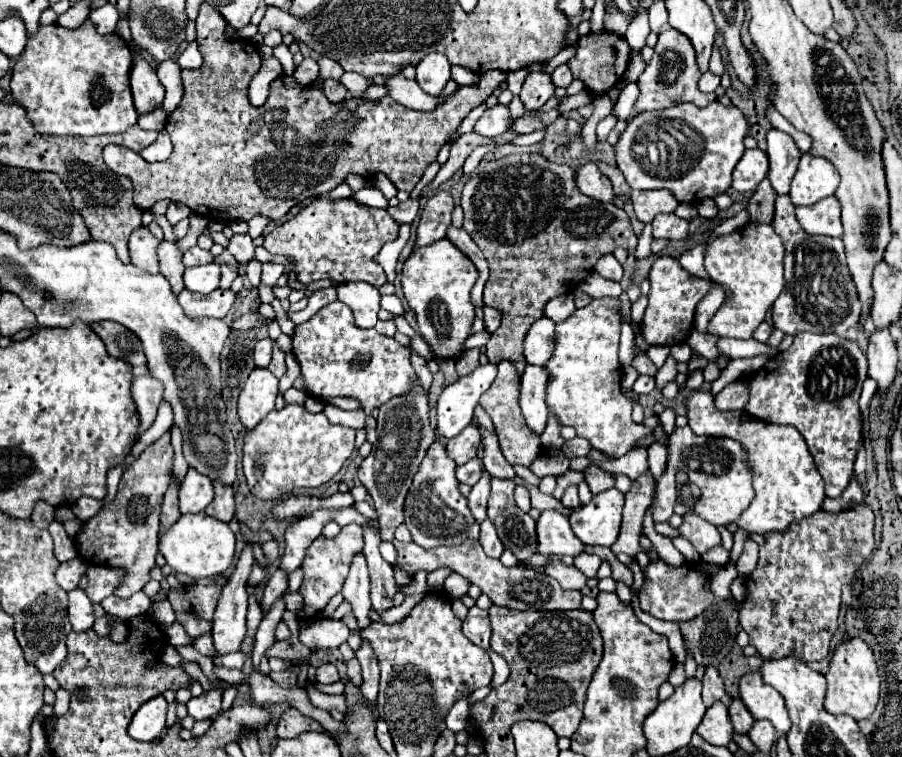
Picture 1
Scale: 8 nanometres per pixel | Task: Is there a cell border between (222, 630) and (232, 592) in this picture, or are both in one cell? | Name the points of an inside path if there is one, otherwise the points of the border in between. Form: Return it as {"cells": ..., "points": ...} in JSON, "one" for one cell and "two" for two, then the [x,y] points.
{"cells":"one","points":[[228,612]]}

